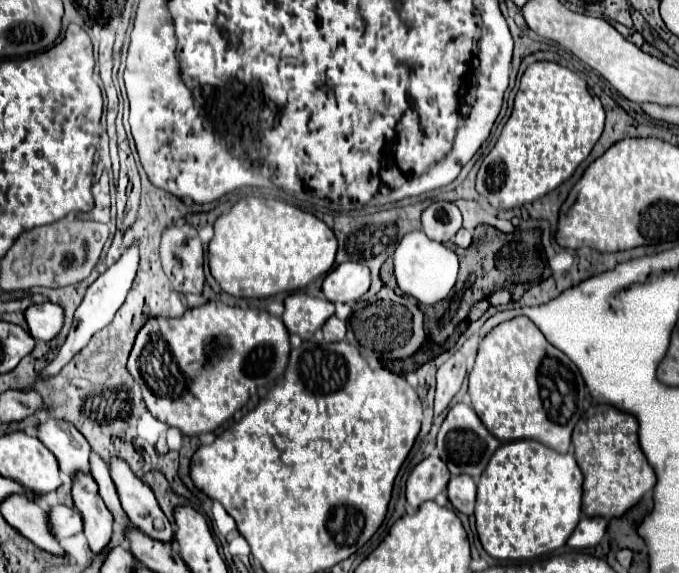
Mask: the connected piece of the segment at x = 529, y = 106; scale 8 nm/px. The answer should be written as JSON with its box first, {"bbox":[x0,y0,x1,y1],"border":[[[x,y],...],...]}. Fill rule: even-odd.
{"bbox":[476,61,604,209],"border":[[[536,61],[524,71],[520,89],[514,99],[512,115],[506,121],[494,149],[486,155],[484,163],[480,165],[476,191],[484,199],[488,199],[488,203],[496,209],[522,207],[524,203],[530,203],[546,195],[548,191],[556,189],[560,183],[570,179],[576,167],[588,157],[594,143],[600,139],[602,129],[604,129],[604,109],[600,99],[590,95],[586,81],[558,63]]]}

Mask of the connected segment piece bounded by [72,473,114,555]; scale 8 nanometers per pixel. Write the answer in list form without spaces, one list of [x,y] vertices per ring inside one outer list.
[[[76,475],[72,497],[76,509],[84,517],[84,535],[92,553],[102,553],[112,539],[112,513],[106,509],[102,497],[98,495],[98,485],[92,475]]]

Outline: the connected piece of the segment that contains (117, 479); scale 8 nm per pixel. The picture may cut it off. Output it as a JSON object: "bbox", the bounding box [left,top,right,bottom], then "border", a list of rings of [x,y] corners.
{"bbox":[110,459,174,541],"border":[[[112,459],[110,473],[132,525],[156,541],[174,541],[174,529],[162,513],[152,489],[144,481],[140,481],[122,459]]]}

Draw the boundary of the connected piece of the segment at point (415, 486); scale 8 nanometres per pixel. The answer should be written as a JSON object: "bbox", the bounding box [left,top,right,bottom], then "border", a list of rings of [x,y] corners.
{"bbox":[406,455,451,509],"border":[[[430,455],[422,459],[406,481],[406,500],[410,507],[418,509],[424,501],[434,501],[442,507],[451,507],[445,490],[447,488],[450,471],[444,461]]]}

